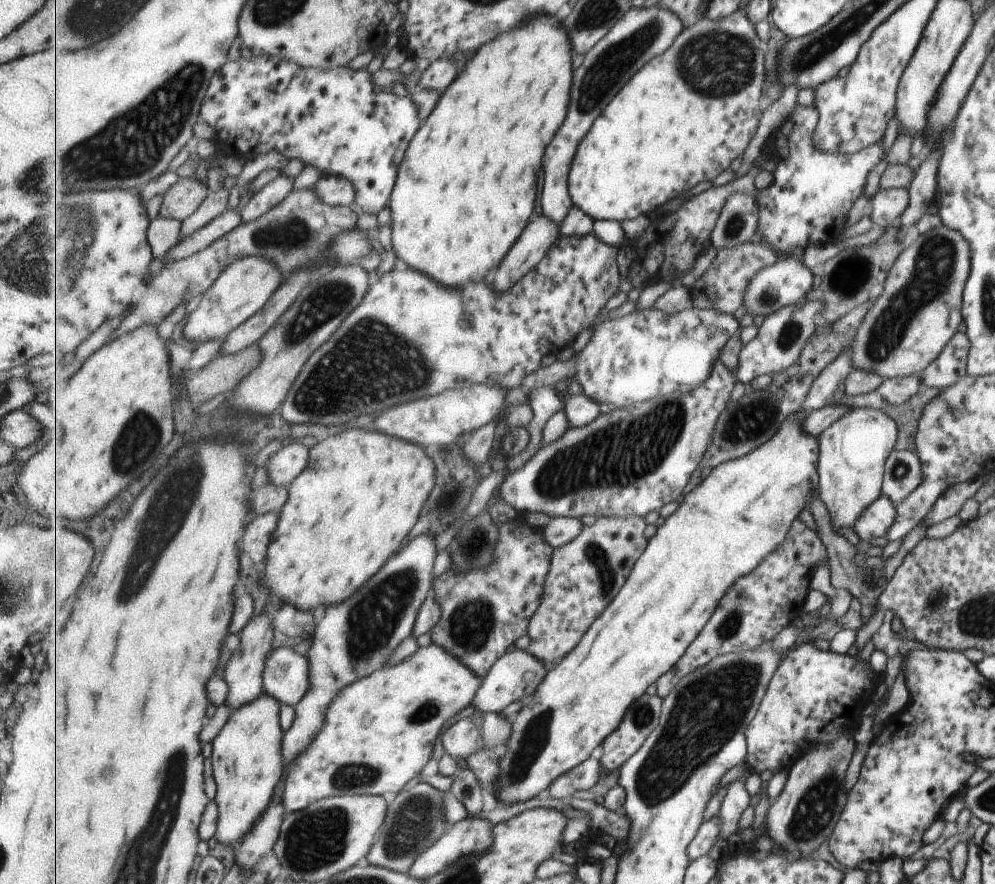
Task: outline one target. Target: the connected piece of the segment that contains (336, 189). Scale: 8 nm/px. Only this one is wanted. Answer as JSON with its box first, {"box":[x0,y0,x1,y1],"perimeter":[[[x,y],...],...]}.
{"box":[316,175,358,206],"perimeter":[[[342,175],[323,176],[316,184],[317,193],[324,202],[334,206],[352,206],[357,202],[358,189],[352,179]]]}

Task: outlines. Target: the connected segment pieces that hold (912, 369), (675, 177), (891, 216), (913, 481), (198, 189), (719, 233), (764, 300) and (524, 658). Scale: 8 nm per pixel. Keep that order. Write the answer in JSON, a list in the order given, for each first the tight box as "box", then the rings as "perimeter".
[{"box":[850,224,971,379],"perimeter":[[[942,224],[932,227],[908,243],[897,256],[886,277],[882,294],[874,300],[850,348],[855,369],[876,371],[885,379],[921,375],[938,358],[942,349],[958,332],[963,320],[963,290],[971,269],[968,241],[957,230]]]},{"box":[570,3,769,223],"perimeter":[[[748,3],[746,9],[737,9],[731,15],[719,20],[711,20],[702,17],[695,25],[688,26],[678,37],[678,42],[662,56],[650,61],[630,82],[617,94],[615,99],[608,105],[603,115],[598,118],[597,124],[582,141],[581,149],[578,151],[570,177],[570,190],[573,194],[575,204],[581,206],[596,221],[610,219],[621,223],[628,219],[650,214],[656,209],[664,208],[666,202],[678,198],[682,192],[694,190],[698,184],[706,180],[716,180],[720,174],[730,170],[736,158],[746,154],[750,142],[756,138],[760,130],[760,122],[764,118],[762,111],[762,98],[764,98],[764,80],[768,71],[767,61],[769,51],[767,44],[759,33],[757,23],[749,17]]]},{"box":[869,189,909,229],"perimeter":[[[907,189],[880,190],[870,202],[869,216],[873,224],[886,229],[890,224],[896,223],[909,203]]]},{"box":[881,448,922,504],"perimeter":[[[894,448],[885,462],[881,494],[898,504],[921,485],[922,479],[917,452]]]},{"box":[159,177,211,221],"perimeter":[[[182,177],[167,192],[159,215],[185,221],[193,216],[211,193],[206,181],[194,177]]]},{"box":[712,193,761,250],"perimeter":[[[737,193],[725,206],[714,231],[712,245],[716,250],[736,250],[756,236],[761,224],[761,208],[755,195]]]},{"box":[745,257,817,318],"perimeter":[[[795,257],[779,260],[774,266],[765,268],[749,284],[745,305],[748,312],[754,316],[765,314],[765,318],[768,318],[782,307],[801,303],[814,290],[814,274],[817,271],[808,268],[803,260]]]},{"box":[473,649,551,713],"perimeter":[[[516,649],[514,652],[506,653],[484,679],[482,688],[478,691],[473,705],[477,713],[501,713],[514,702],[530,699],[536,694],[539,686],[549,676],[551,668],[542,659],[535,657],[529,649]]]}]

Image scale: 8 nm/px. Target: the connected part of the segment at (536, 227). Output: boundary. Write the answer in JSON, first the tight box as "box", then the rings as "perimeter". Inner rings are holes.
{"box":[498,212,562,292],"perimeter":[[[545,212],[534,218],[534,222],[530,222],[530,230],[526,230],[526,234],[522,236],[522,242],[514,246],[510,258],[502,262],[502,270],[498,270],[498,292],[509,291],[516,282],[524,278],[524,274],[534,270],[562,235],[562,226]]]}

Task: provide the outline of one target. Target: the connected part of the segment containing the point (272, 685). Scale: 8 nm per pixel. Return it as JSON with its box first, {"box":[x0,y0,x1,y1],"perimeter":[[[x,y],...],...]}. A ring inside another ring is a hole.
{"box":[265,647,311,706],"perimeter":[[[282,647],[269,656],[265,690],[284,705],[298,706],[310,690],[311,674],[307,654],[298,654],[292,647]]]}

